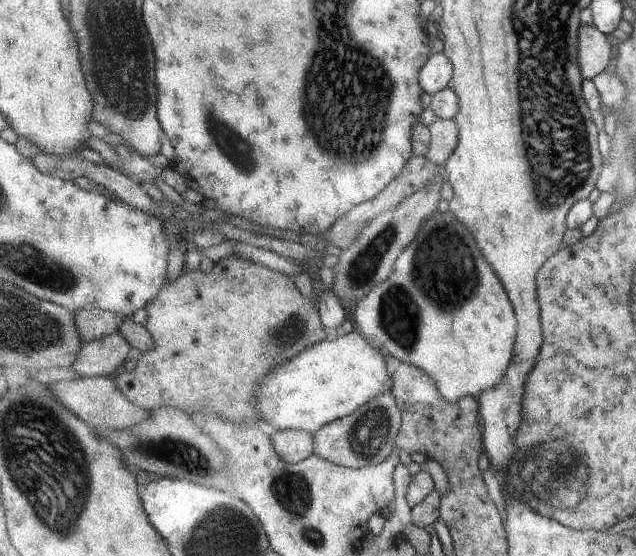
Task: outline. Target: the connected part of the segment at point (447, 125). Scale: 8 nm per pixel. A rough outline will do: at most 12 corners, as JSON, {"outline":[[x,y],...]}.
{"outline":[[437,117],[428,128],[425,156],[446,164],[459,145],[455,119]]}

